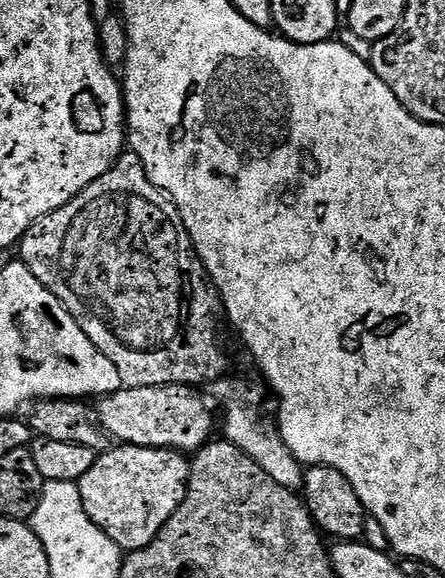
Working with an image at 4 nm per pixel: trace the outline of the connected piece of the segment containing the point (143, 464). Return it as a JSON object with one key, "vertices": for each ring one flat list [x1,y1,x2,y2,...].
{"vertices":[[121,444,120,446,110,447,108,452,98,455,95,466,91,466,91,470,87,470,87,474,83,474,83,478,76,483,79,494,83,498,83,510,87,510,87,518,91,518,91,522,95,522,95,526,99,526,99,530,103,530,103,534,107,534,107,538,114,540,126,553,139,550,151,543,159,534,159,530,163,530,163,526,171,518,171,514,175,514,175,510,179,510,179,506,187,494,190,463,190,457,186,453,175,452,172,448,144,448,143,446,135,446,134,444]]}

